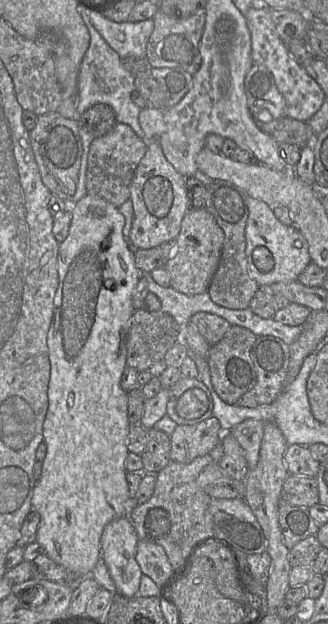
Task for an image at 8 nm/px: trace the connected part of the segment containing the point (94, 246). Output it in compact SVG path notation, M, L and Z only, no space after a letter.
M86 194L74 206L70 206L66 212L71 212L72 220L67 237L59 243L57 256L58 287L53 300L53 318L47 335L50 380L47 392L48 409L43 423L43 441L47 446L47 452L43 462L41 477L33 490L31 504L32 510L40 515L36 541L44 548L46 555L68 571L91 574L101 556L101 535L104 527L117 518L129 517L133 507L138 505L134 503L134 499L130 498L126 480L125 460L129 454L126 440L130 431L130 424L128 420L128 393L121 388L120 381L123 371L127 367L126 343L130 320L135 311L132 300L133 291L142 272L135 266L133 250L123 237L122 230L125 218L116 206L103 198Z

